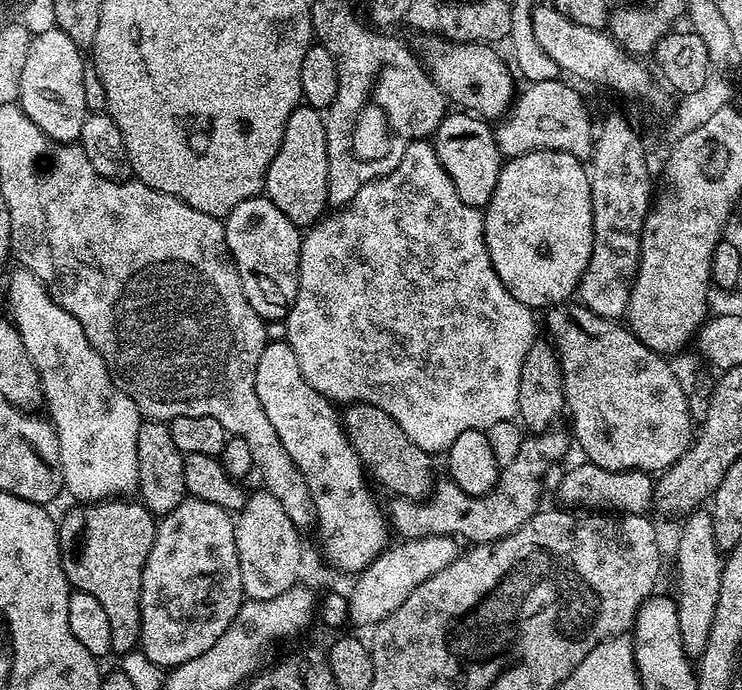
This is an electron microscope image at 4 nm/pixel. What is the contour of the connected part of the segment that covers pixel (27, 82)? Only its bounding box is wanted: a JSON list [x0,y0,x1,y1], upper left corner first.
[19,26,90,144]

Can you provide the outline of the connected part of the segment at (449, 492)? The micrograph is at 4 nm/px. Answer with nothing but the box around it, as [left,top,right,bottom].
[386,431,569,546]

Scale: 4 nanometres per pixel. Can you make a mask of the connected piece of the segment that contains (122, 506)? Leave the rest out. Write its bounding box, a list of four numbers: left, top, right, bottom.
[58,498,157,654]

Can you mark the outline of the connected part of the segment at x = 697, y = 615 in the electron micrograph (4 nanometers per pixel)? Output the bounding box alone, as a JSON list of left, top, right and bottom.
[676,510,724,658]

